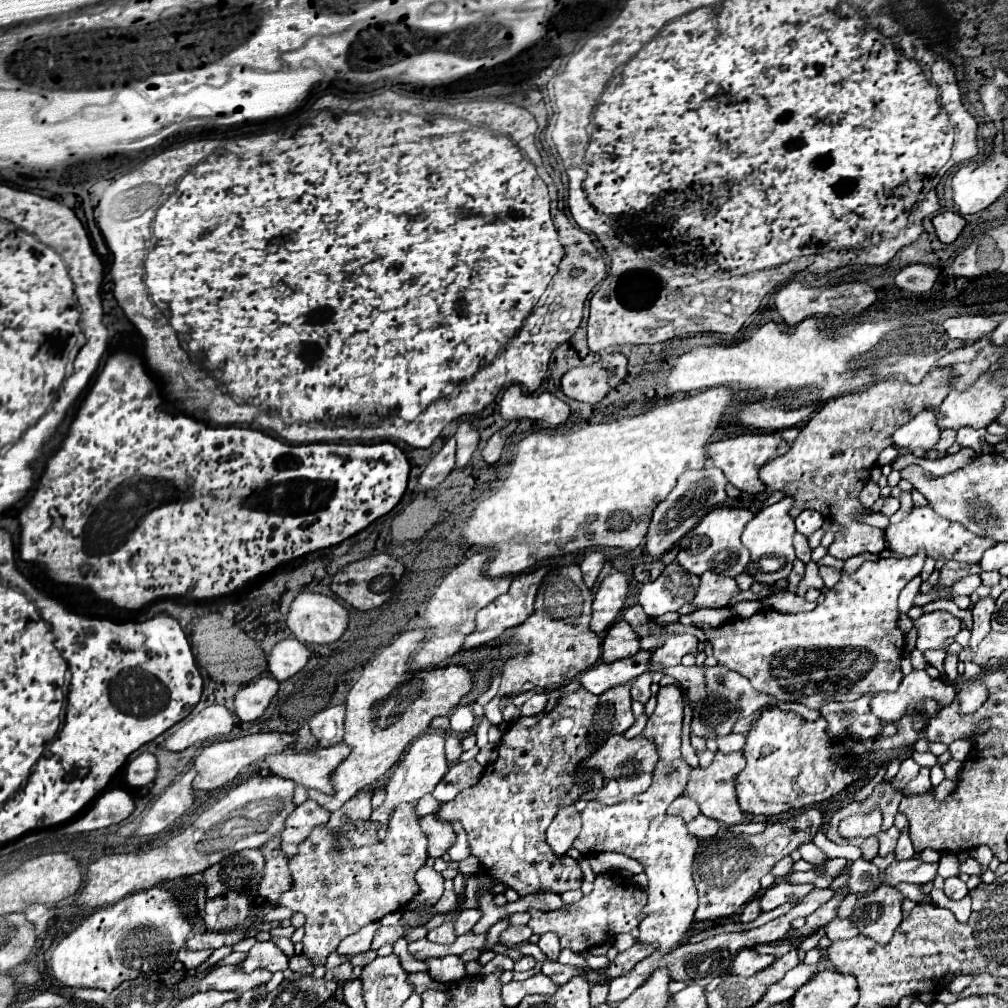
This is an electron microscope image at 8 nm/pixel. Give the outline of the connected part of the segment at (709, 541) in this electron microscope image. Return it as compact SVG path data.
M714 508L710 510L702 522L692 528L692 532L688 532L688 536L684 536L678 546L678 564L696 574L702 576L704 572L716 572L722 576L738 576L744 572L746 564L748 564L748 550L742 546L740 542L740 534L744 530L744 526L748 524L748 520L752 520L752 512L744 510L744 508Z

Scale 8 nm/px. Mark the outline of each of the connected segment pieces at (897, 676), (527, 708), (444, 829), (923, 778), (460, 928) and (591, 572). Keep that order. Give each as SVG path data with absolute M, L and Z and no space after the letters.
M918 552L916 556L908 556L908 558L880 558L878 562L864 562L854 574L848 574L842 570L842 576L838 580L838 584L830 590L826 590L824 594L824 602L818 604L812 612L798 612L798 614L782 614L782 612L776 612L776 610L760 610L758 614L742 620L742 618L732 618L728 620L726 624L722 624L720 628L714 628L710 634L708 634L708 642L712 644L714 648L714 658L718 660L718 664L730 668L730 670L736 670L740 672L742 676L746 676L752 686L760 692L770 692L774 694L780 702L802 702L810 708L820 708L824 700L856 700L858 696L862 694L874 694L874 692L892 692L898 688L900 680L902 680L902 672L900 672L900 656L902 656L902 648L904 648L904 632L900 632L898 628L898 616L900 616L900 610L898 610L898 594L900 590L904 588L904 584L908 584L914 576L918 576L922 572L922 566L924 566L924 552Z
M538 692L538 694L530 696L530 698L520 706L520 714L522 714L522 716L534 716L534 714L538 714L538 712L544 710L546 702L548 702L548 694L546 694L546 692Z
M429 814L419 818L420 827L428 836L428 856L440 858L454 842L456 834L452 832L452 826L448 822L438 820L435 814Z
M922 768L920 774L908 782L908 786L902 790L904 796L910 796L910 794L924 794L932 788L930 784L930 768Z
M462 910L460 916L458 916L458 920L454 922L456 936L466 934L478 922L478 918L480 918L480 910Z
M590 552L586 554L586 558L580 562L580 568L582 568L582 574L584 574L584 584L588 588L592 588L596 584L596 578L604 566L606 558L602 552Z

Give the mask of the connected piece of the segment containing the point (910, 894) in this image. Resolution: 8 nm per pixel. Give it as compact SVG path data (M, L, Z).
M901 882L896 888L902 892L905 898L908 898L916 903L931 902L930 895L924 894L921 890L921 885L919 884Z

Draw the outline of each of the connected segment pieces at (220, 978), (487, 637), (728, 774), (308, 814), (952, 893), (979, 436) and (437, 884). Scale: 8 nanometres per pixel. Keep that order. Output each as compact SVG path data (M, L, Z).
M224 966L224 968L216 968L210 970L198 984L200 992L206 990L218 990L218 992L236 992L238 996L242 996L246 990L254 988L256 984L266 984L272 978L272 972L268 970L254 970L252 974L240 972L232 966Z
M540 568L536 572L526 572L526 574L518 574L512 578L512 584L510 584L510 590L502 596L498 596L494 602L490 602L486 608L482 608L478 614L476 614L476 628L474 632L470 632L466 638L464 638L464 650L468 648L476 648L476 646L482 646L498 636L502 636L502 632L506 632L508 628L514 628L514 626L520 626L532 612L534 612L534 596L536 596L536 590L538 590L538 584L542 582L544 574L548 572L548 568Z
M716 752L710 768L692 770L684 794L688 794L694 800L698 800L698 806L700 806L704 816L720 820L724 824L738 824L738 822L744 820L744 814L738 808L738 800L736 800L736 792L734 792L734 774L738 774L744 766L746 766L746 762L742 758L742 752L734 752L734 754Z
M306 800L284 822L284 832L280 834L280 840L282 840L280 850L286 856L296 854L296 846L304 840L304 836L308 836L312 832L312 828L326 824L328 818L330 818L330 814L324 812L314 800Z
M954 876L954 878L948 878L944 882L944 894L948 898L952 898L952 900L960 900L960 898L964 898L968 894L968 888L958 876Z
M960 428L958 436L956 436L956 442L960 446L968 446L968 448L976 450L978 454L988 452L988 444L984 442L984 434L986 434L984 428L980 428L980 430L976 430L976 428Z
M424 864L416 872L416 882L420 886L420 892L414 896L414 900L408 904L408 910L418 908L420 904L436 904L444 892L444 878L440 872L436 872L432 866Z

